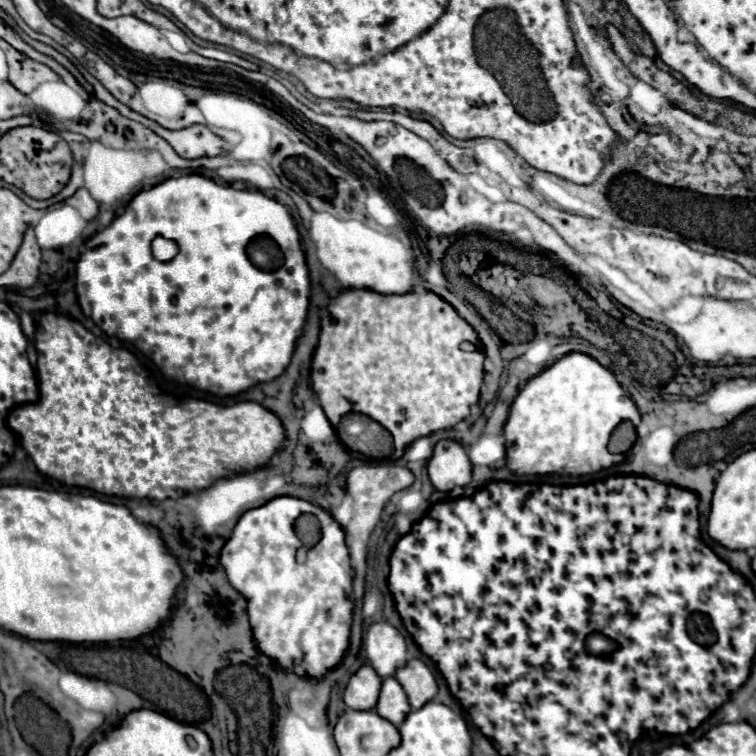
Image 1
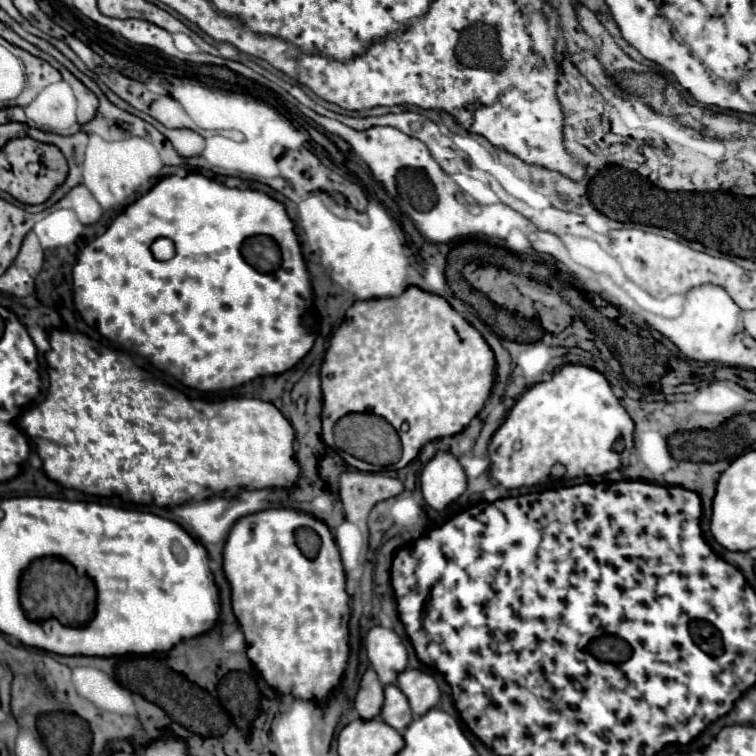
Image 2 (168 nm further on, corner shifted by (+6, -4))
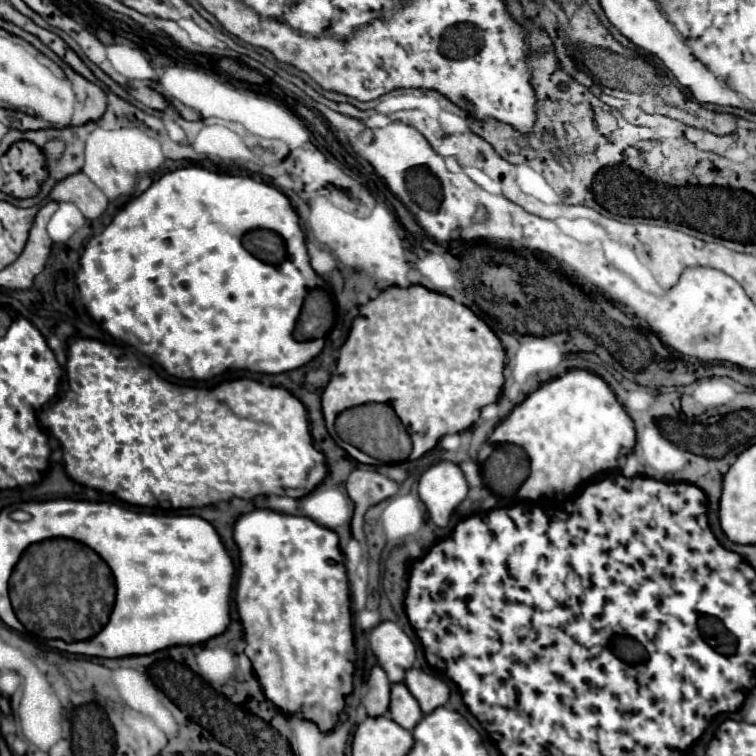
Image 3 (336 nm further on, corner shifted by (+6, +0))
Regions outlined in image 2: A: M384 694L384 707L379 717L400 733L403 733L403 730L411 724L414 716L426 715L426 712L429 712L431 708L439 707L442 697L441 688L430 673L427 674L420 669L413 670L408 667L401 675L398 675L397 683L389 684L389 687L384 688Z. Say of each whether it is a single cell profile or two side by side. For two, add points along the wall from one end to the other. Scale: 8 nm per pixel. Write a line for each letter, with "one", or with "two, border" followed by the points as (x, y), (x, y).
A: two, border (397, 683), (397, 687), (405, 696), (414, 715)

